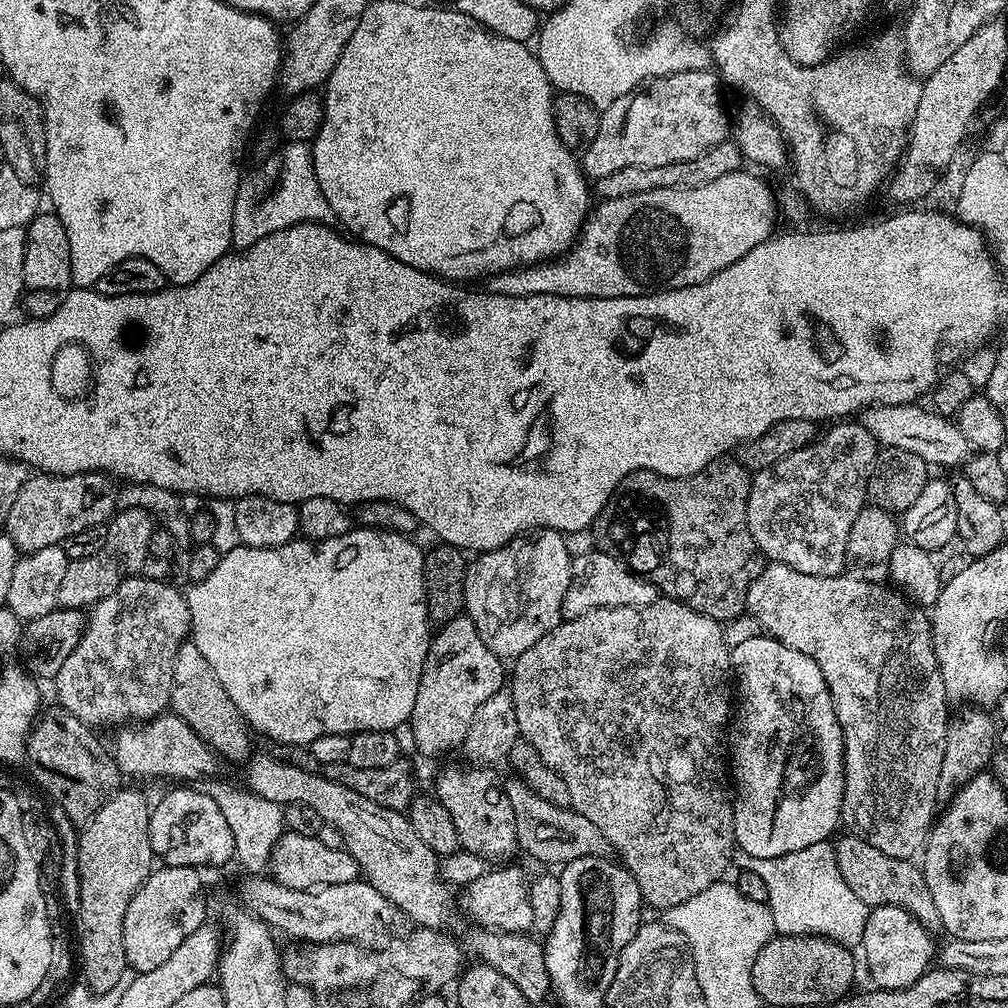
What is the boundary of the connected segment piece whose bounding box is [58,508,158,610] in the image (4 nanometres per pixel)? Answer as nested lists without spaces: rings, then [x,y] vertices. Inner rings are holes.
[[[120,508],[107,525],[108,536],[102,550],[90,554],[90,558],[69,560],[62,587],[58,590],[58,605],[62,608],[91,609],[102,598],[114,594],[122,582],[145,571],[144,563],[149,563],[150,534],[158,526],[153,513],[137,508]]]

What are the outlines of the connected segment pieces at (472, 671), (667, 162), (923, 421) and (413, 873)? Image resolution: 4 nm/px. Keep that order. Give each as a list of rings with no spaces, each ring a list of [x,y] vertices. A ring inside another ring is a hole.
[[[467,614],[458,615],[449,624],[443,625],[433,635],[432,644],[428,647],[422,678],[418,682],[418,698],[414,698],[410,729],[417,750],[424,756],[440,756],[455,748],[457,751],[464,743],[466,730],[470,730],[470,722],[474,722],[474,714],[478,714],[478,706],[482,706],[482,702],[486,702],[486,698],[495,692],[501,691],[505,684],[505,661],[493,654],[486,642],[482,642],[482,634],[478,634],[474,622]]]
[[[693,71],[674,73],[658,77],[643,83],[631,95],[618,98],[600,113],[598,134],[582,152],[582,167],[589,181],[602,178],[602,174],[614,174],[614,170],[623,170],[625,166],[670,166],[674,162],[686,162],[706,154],[730,136],[730,116],[724,113],[724,104],[720,101],[722,81],[715,71]]]
[[[874,404],[871,408],[859,413],[858,423],[870,430],[880,448],[897,448],[910,450],[910,454],[918,454],[930,466],[936,464],[940,468],[956,468],[968,463],[970,445],[966,434],[949,417],[941,416],[931,407],[920,408],[915,404]]]
[[[253,755],[246,764],[248,767],[248,782],[246,782],[248,791],[281,806],[303,802],[304,805],[318,810],[318,814],[322,814],[324,823],[334,826],[334,830],[338,830],[338,834],[342,834],[344,848],[356,860],[363,879],[372,884],[374,890],[383,894],[392,903],[392,907],[396,909],[397,913],[404,915],[405,912],[413,920],[413,925],[423,928],[444,930],[449,927],[447,924],[452,920],[454,900],[448,897],[449,885],[445,884],[444,879],[440,876],[439,859],[436,852],[430,850],[430,846],[426,846],[426,842],[422,842],[422,838],[418,838],[418,834],[414,834],[414,826],[410,826],[408,817],[403,811],[384,809],[377,802],[364,798],[362,794],[337,783],[334,779],[298,769],[285,758],[275,760],[272,756],[255,756]]]

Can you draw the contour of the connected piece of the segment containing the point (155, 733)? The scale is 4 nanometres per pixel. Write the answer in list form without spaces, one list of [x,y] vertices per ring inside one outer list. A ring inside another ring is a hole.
[[[168,710],[153,720],[145,720],[135,726],[119,729],[116,741],[110,744],[110,751],[116,757],[121,773],[128,776],[169,776],[172,782],[196,782],[201,778],[212,778],[222,765],[216,751],[175,712]]]

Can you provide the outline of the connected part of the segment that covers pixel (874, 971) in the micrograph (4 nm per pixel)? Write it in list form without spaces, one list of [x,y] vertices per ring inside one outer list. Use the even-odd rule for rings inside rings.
[[[878,906],[871,909],[869,917],[866,918],[865,934],[859,947],[864,950],[868,972],[876,983],[873,985],[880,990],[895,990],[917,984],[933,963],[932,940],[933,933],[927,932],[922,922],[914,918],[914,914],[898,906]]]

